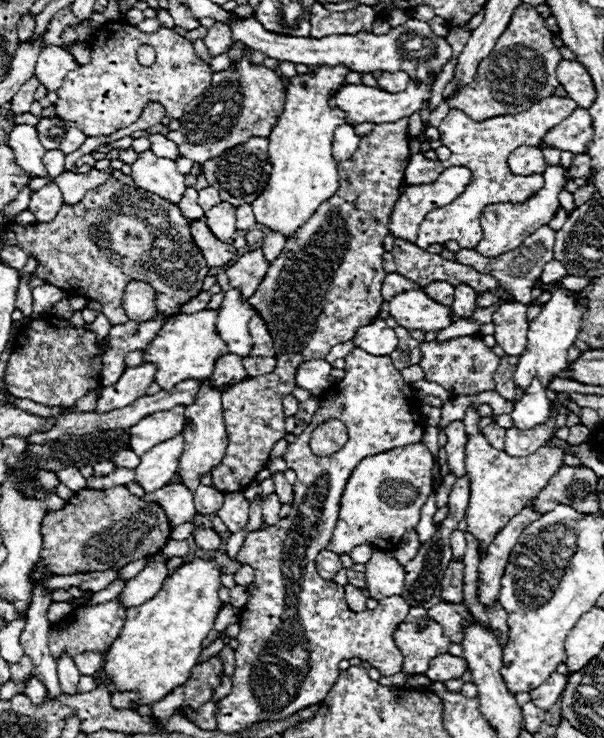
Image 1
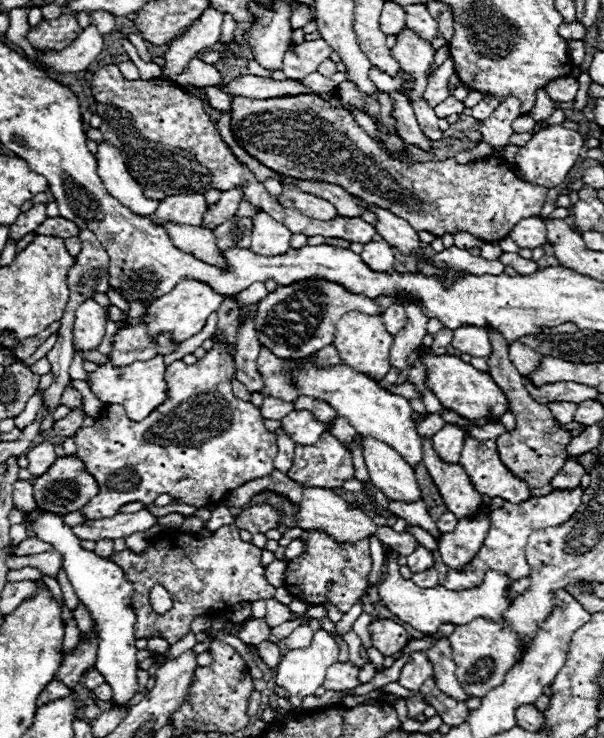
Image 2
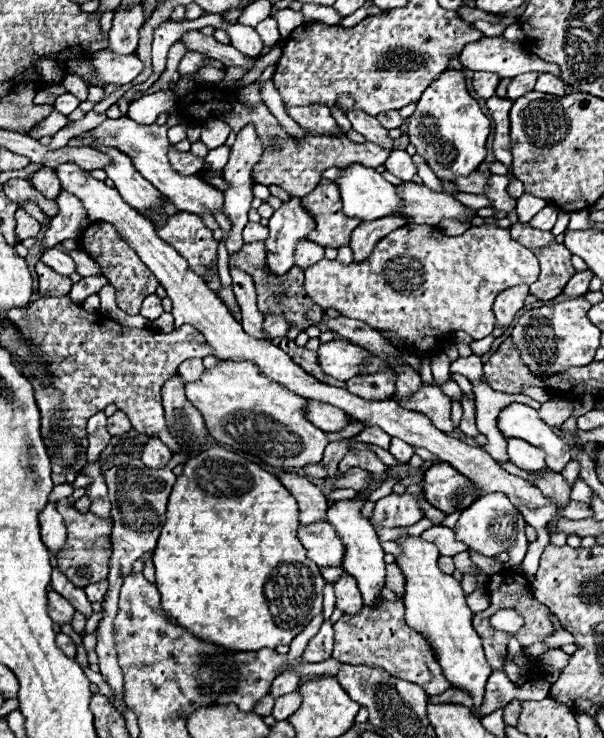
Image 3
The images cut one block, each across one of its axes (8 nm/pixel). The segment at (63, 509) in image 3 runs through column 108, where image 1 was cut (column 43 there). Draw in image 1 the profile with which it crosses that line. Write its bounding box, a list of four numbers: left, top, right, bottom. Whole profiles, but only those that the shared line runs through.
[32,486,170,580]

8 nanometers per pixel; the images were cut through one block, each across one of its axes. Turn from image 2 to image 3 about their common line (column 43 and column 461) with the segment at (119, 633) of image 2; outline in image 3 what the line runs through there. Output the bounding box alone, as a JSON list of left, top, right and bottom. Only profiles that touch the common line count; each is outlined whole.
[454,492,528,568]

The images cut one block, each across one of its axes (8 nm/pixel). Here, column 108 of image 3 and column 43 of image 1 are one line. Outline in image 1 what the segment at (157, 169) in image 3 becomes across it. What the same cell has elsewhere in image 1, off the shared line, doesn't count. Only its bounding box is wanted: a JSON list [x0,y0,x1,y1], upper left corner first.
[36,118,86,154]

